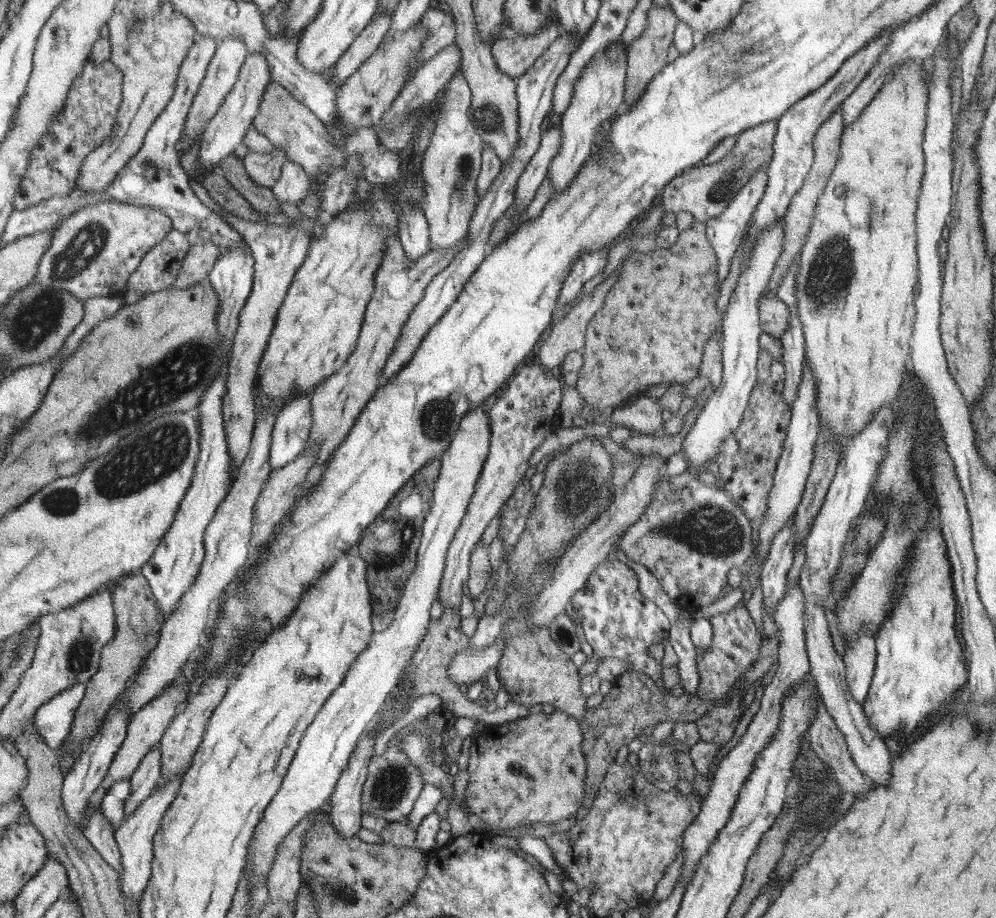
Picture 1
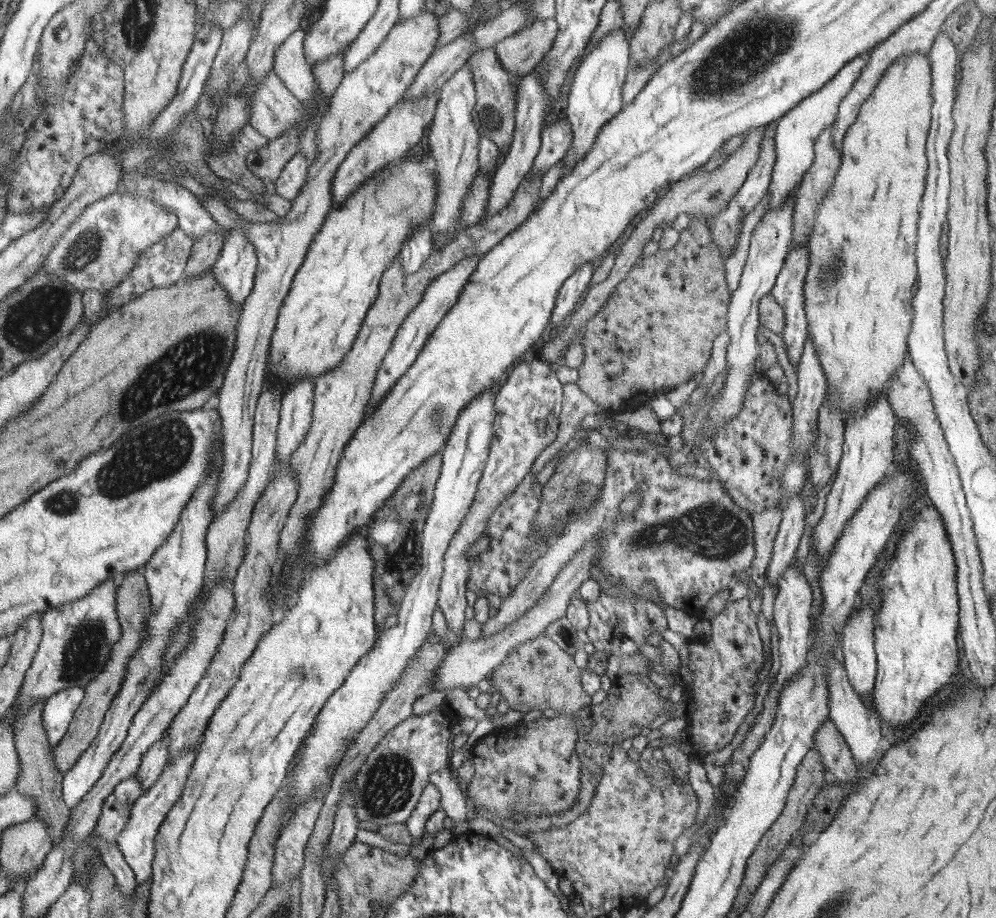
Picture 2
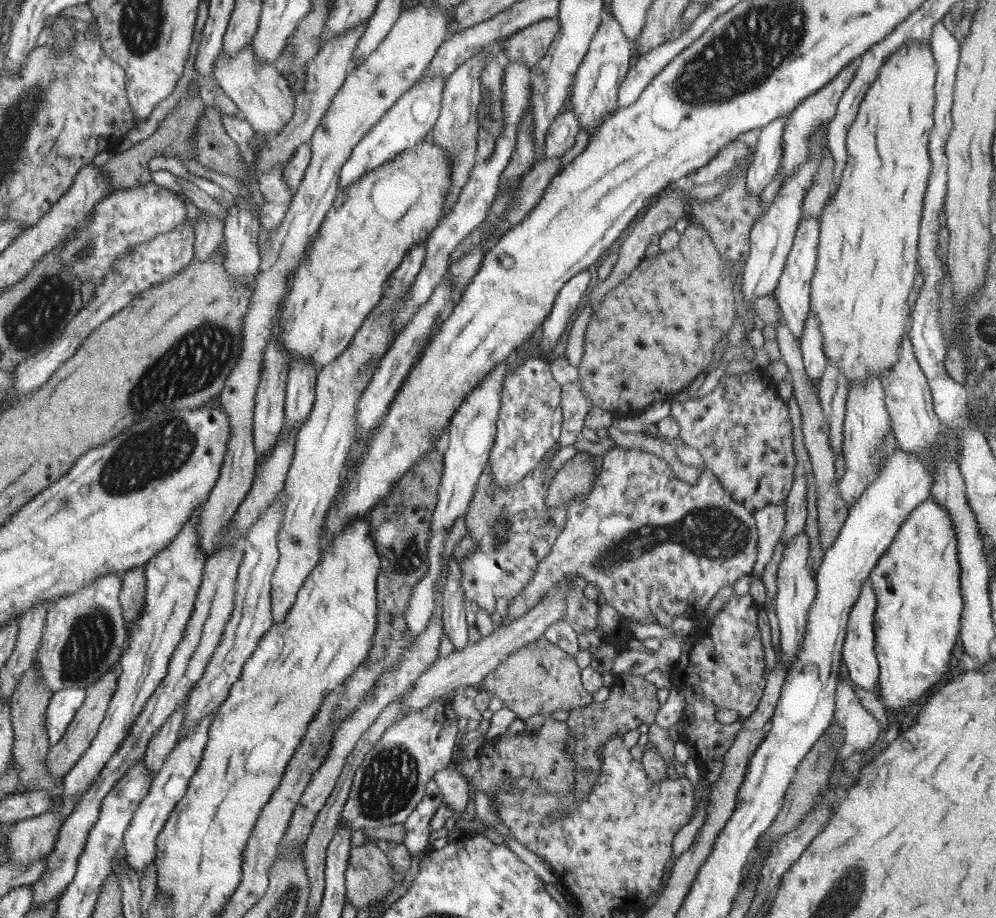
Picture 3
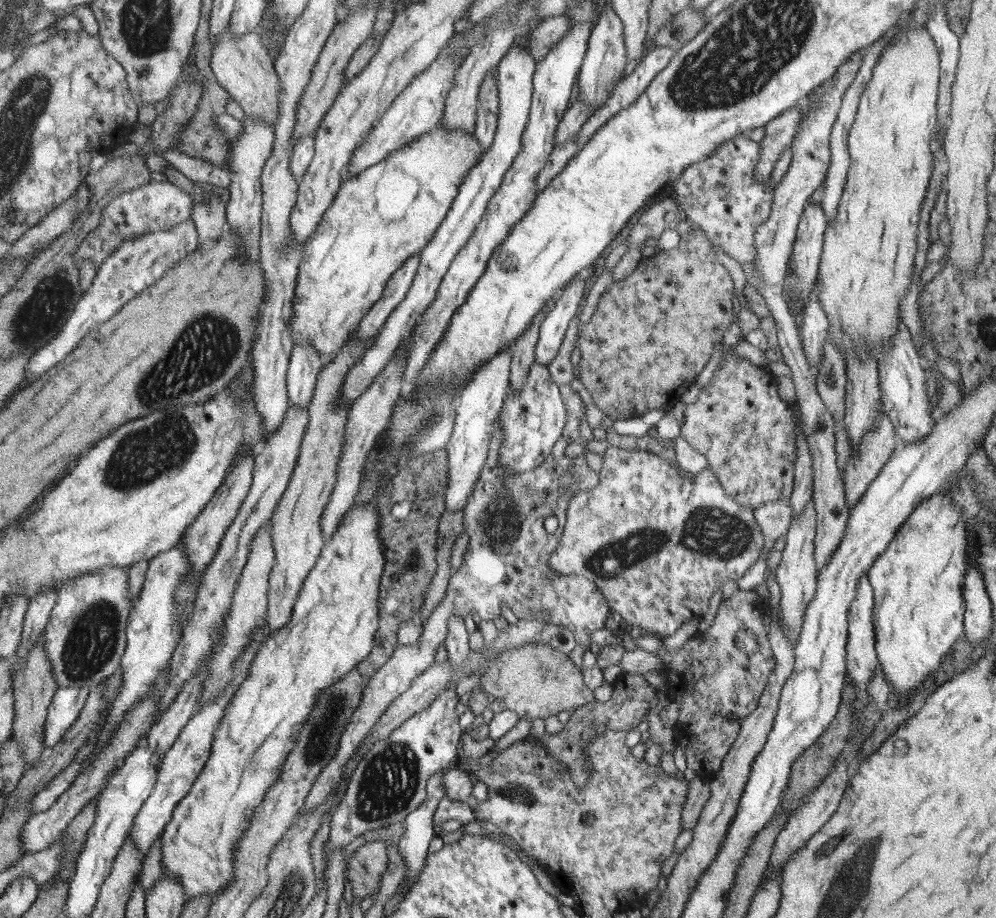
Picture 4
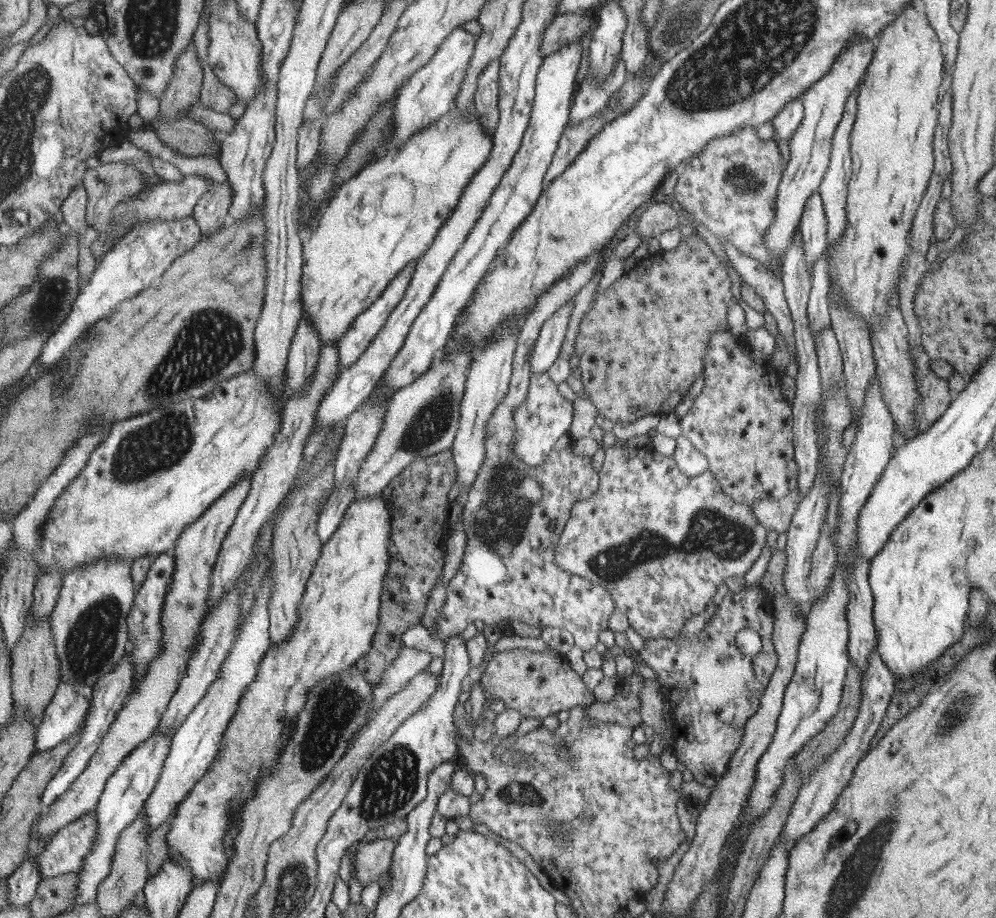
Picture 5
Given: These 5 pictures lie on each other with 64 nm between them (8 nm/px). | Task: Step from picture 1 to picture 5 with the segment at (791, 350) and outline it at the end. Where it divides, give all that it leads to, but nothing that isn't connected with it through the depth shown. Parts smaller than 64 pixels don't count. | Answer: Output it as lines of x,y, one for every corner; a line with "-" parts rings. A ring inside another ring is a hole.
816,191
808,200
806,201
804,207
804,213
802,214
800,220
800,234
801,234
801,246
803,246
805,265
810,268
810,273
812,273
812,268
815,265
816,259
821,257
821,254
826,254
827,250
827,219
824,213
823,202
821,201
821,194

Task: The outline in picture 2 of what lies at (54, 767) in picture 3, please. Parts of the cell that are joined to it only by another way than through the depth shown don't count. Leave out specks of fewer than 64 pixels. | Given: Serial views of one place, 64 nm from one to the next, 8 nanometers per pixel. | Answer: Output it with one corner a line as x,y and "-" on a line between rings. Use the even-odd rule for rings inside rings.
132,572
126,578
119,579
119,590
116,594
119,613
119,622
122,624
123,637
113,646
111,656
107,658
107,664
104,665
103,672
94,680
90,681
84,689
86,697
83,704
76,710
75,718
71,722
69,732
54,747
53,757
57,764
57,769
65,775
72,765
79,760
79,756
88,748
88,745
95,740
99,734
99,728
103,724
104,717
115,701
116,694
119,693
123,681
128,673
129,662
135,656
141,644
148,637
148,617
151,616
152,606
151,594
148,593
147,580
142,576
142,572

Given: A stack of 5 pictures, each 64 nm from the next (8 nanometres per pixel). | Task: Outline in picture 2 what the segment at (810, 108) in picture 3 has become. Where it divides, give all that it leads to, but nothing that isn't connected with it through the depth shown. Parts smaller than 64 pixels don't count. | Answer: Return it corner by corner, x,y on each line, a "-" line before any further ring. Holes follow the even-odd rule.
868,49
865,53
856,55
856,58
847,62
820,91
804,98
804,101
800,102
795,109
784,114
784,117
776,122
776,162
774,162
772,178
767,190
769,211
776,211
785,203
789,192
803,180
803,176
812,166
815,158
815,140
822,130
834,124
840,102
851,92
852,85
855,80
858,80
858,76
871,57
871,51
872,49

